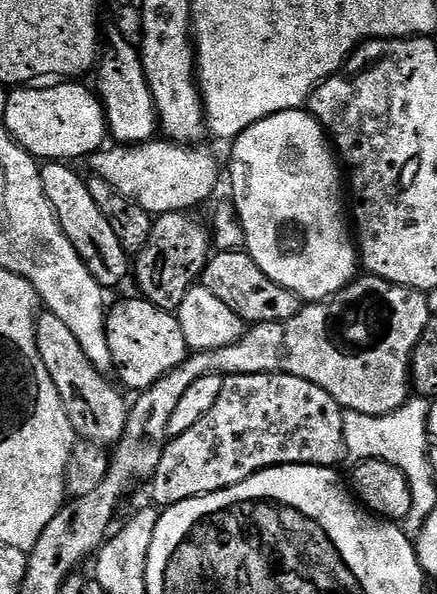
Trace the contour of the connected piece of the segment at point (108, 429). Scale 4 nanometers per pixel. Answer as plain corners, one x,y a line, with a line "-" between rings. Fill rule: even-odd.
44,311
37,316
36,346
46,371
50,371
50,379
54,379
54,387
58,387
62,407
66,407
66,415
77,438
105,447
115,446
128,423
130,405
127,400
124,402
125,394
115,384
112,386
109,378
100,373
94,363
90,363
77,337
66,323
62,323
62,319
58,319
58,315

